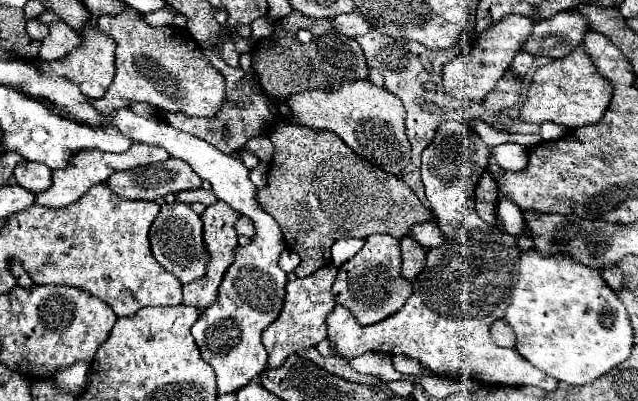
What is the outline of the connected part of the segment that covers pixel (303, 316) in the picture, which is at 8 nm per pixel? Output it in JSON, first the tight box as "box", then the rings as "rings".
{"box":[262,266,338,368],"rings":[[[324,266],[316,274],[310,274],[306,278],[296,278],[286,284],[284,306],[276,322],[262,332],[262,344],[268,350],[268,368],[282,366],[290,354],[316,346],[320,340],[326,338],[326,316],[334,310],[336,304],[332,294],[332,284],[336,274],[338,274],[336,266]]]}

